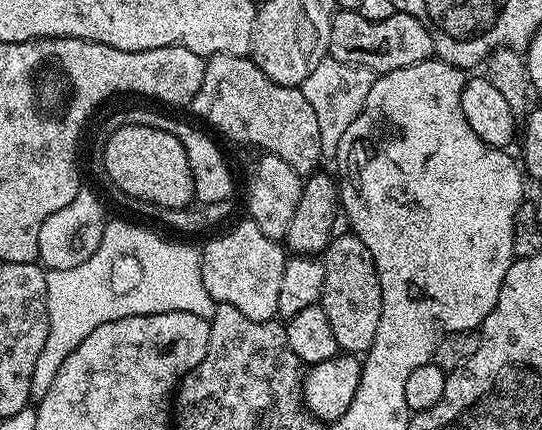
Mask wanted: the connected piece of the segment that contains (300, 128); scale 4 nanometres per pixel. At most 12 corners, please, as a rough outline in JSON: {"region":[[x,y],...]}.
{"region":[[249,55],[206,60],[188,105],[215,133],[319,171],[320,126],[301,87]]}

